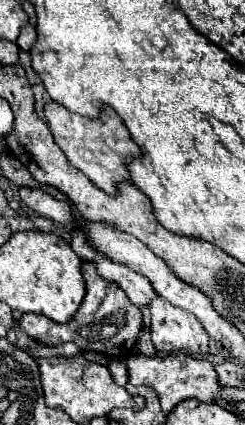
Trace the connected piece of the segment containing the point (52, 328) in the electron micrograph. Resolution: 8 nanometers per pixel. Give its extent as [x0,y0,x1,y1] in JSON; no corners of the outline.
[21,261,143,359]

